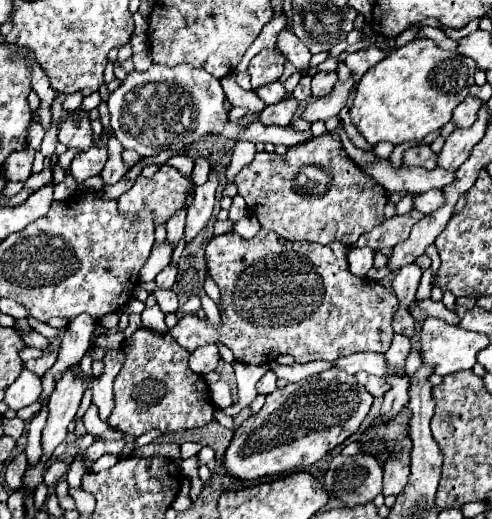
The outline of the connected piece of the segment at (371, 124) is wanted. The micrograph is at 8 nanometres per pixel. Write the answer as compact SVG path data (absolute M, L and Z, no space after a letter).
M416 38L406 46L392 50L382 62L378 62L364 74L364 78L358 84L354 104L350 108L352 122L370 144L382 140L392 144L422 142L430 132L442 128L450 120L452 110L468 96L470 86L474 86L474 72L476 72L476 62L472 58L454 56L452 52L438 48L428 38Z

